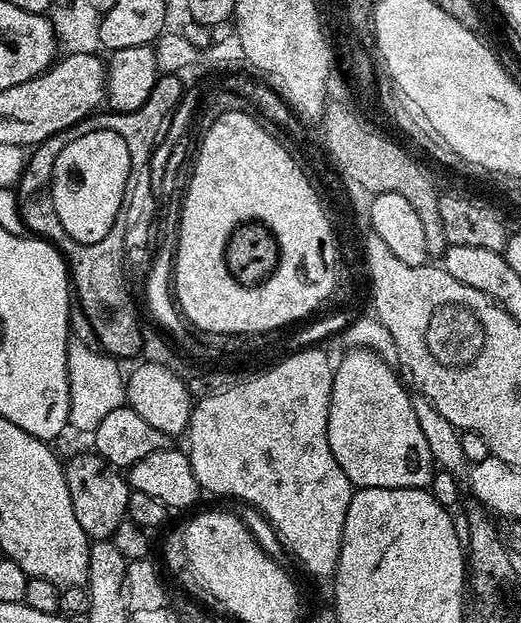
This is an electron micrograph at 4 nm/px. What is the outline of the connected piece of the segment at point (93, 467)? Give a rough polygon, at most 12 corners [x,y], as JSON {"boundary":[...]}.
{"boundary":[[96,452],[65,463],[76,520],[95,542],[127,521],[129,481]]}

